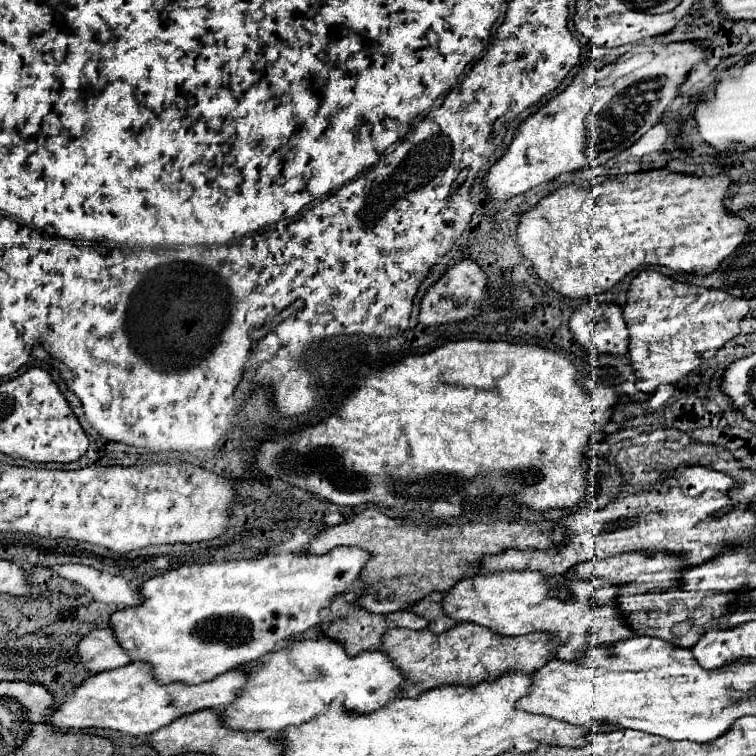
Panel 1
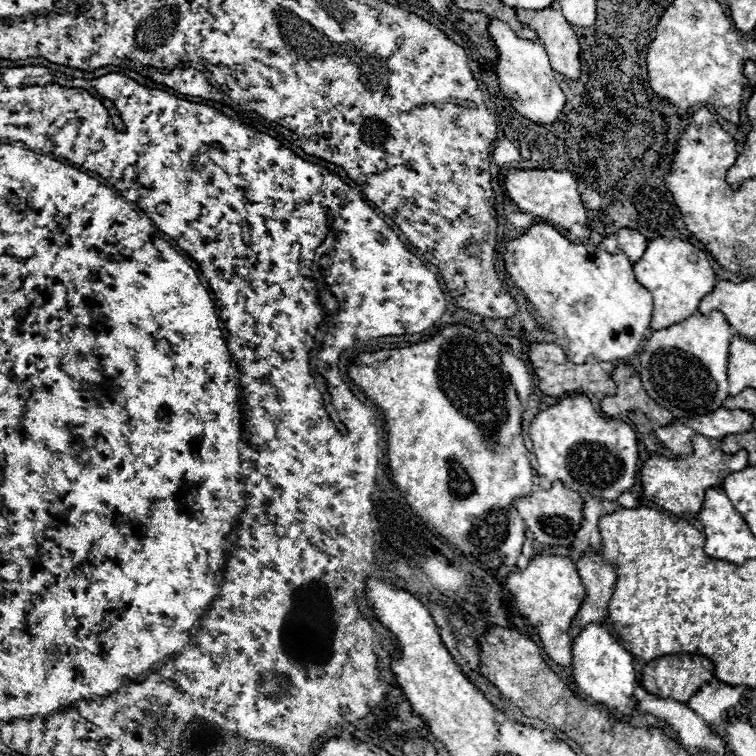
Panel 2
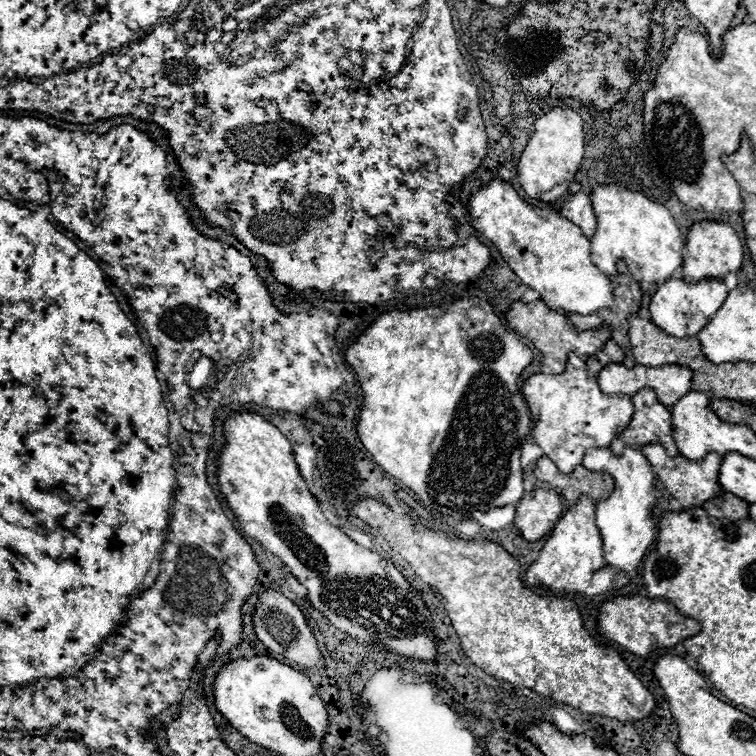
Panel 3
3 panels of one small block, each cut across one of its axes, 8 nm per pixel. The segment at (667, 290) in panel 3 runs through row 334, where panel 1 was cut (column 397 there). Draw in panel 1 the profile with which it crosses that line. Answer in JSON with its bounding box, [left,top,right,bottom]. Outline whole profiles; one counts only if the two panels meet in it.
[222,636,402,732]

